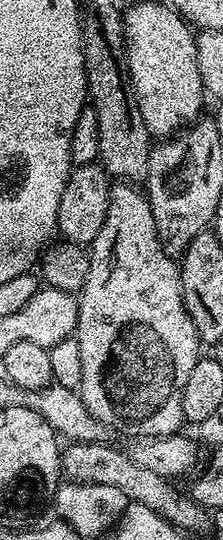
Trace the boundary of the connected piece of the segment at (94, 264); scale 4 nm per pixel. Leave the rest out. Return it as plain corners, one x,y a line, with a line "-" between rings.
116,183
109,188
106,223
92,240
86,283
78,300
80,314
74,334
82,350
82,383
78,392
90,415
101,421
105,430
125,433
128,439
179,434
180,425
185,424
182,391
186,391
190,371
194,371
194,363
201,356
202,342
184,306
177,262
160,247
154,211
143,188
132,183

